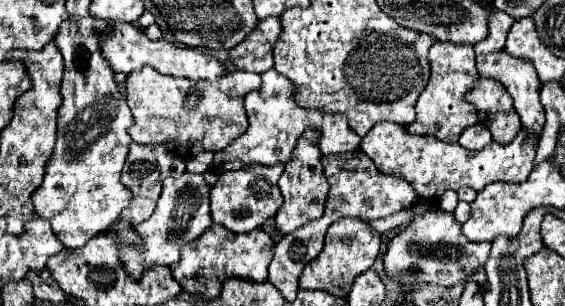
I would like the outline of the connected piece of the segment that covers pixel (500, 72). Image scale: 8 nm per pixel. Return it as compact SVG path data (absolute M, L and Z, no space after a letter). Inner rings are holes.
M497 51L497 53L491 53L491 55L479 55L477 57L477 71L479 71L481 77L495 79L495 81L503 83L507 93L513 97L513 107L515 107L517 115L521 117L523 129L529 135L533 135L533 133L541 135L541 131L545 127L545 111L543 111L541 101L539 101L541 83L539 83L539 77L535 73L535 69L531 67L531 63L523 61L523 59L517 59L517 57L511 57L505 51Z

